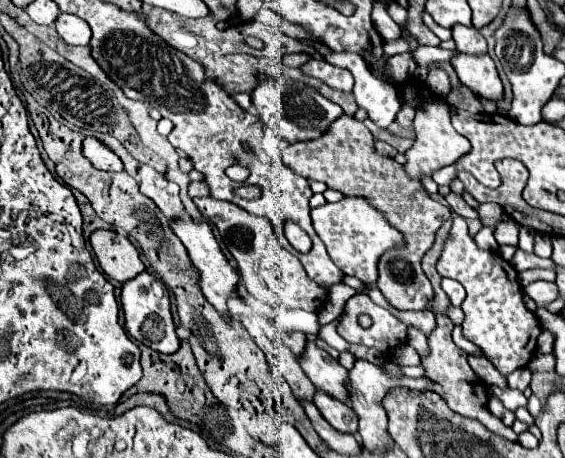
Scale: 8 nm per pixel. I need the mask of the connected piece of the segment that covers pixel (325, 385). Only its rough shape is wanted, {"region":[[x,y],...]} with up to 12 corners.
{"region":[[314,341],[298,361],[314,387],[348,405],[346,369]]}

